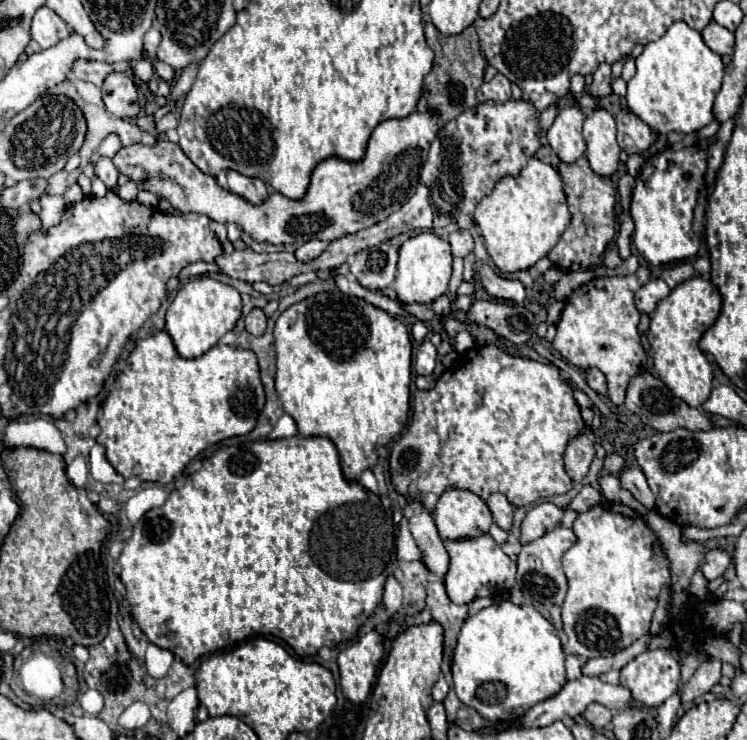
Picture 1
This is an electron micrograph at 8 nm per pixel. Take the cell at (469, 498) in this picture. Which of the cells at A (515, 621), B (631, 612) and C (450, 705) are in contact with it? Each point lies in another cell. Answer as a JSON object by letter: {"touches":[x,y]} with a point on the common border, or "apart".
{"A":"apart","B":"apart","C":"apart"}

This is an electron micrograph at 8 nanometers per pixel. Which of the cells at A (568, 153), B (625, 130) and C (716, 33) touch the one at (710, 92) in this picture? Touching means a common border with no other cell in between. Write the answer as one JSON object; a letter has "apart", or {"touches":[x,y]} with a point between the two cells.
{"A":"apart","B":{"touches":[639,117]},"C":{"touches":[708,45]}}

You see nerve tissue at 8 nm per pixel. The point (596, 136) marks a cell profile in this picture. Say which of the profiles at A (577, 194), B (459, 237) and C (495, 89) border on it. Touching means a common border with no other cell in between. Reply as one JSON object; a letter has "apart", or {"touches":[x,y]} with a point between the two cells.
{"A":{"touches":[593,171]},"B":"apart","C":"apart"}

